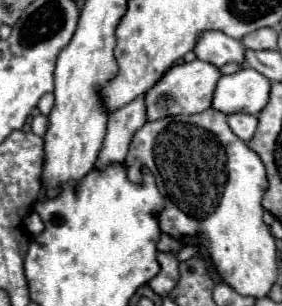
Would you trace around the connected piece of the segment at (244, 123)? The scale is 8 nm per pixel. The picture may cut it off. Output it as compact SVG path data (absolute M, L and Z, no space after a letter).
M229 114L231 130L245 142L249 142L257 130L257 118L251 114Z

